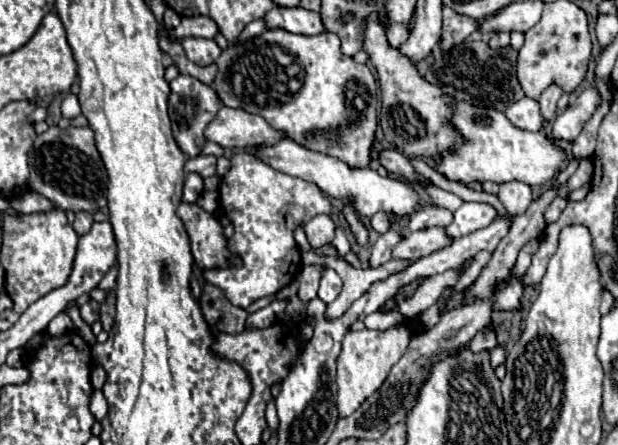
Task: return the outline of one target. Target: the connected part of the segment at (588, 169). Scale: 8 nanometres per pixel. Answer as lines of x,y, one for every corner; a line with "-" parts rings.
581,160
581,162
579,162
579,168
577,168
575,174
569,178
567,184
569,184
571,190
575,190
575,188
587,184
587,182
591,180
591,176
593,176
593,164
591,164
591,160

